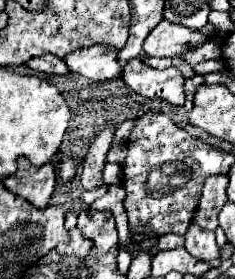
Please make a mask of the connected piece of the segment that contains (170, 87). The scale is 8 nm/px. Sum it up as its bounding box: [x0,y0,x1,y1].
[124,58,184,106]

